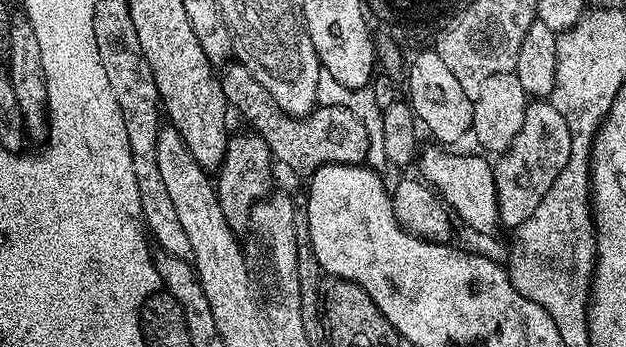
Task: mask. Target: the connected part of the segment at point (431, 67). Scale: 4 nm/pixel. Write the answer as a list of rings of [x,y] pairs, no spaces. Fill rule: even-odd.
[[[436,49],[421,51],[413,59],[409,67],[409,96],[407,102],[413,109],[413,114],[419,120],[420,126],[425,127],[434,135],[436,142],[441,145],[457,145],[464,135],[468,136],[473,130],[473,101],[474,96],[459,85],[459,81],[447,69],[443,57],[439,57]]]

